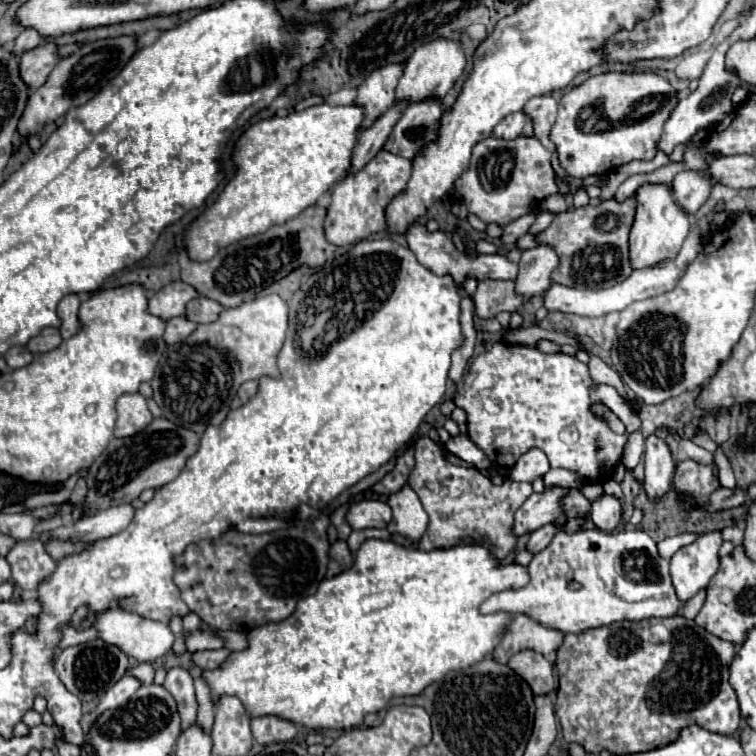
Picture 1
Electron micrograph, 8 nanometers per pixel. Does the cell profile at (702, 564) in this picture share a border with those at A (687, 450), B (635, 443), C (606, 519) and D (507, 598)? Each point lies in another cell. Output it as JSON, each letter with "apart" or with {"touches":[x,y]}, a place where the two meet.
{"A":"apart","B":"apart","C":"apart","D":{"touches":[674,591]}}

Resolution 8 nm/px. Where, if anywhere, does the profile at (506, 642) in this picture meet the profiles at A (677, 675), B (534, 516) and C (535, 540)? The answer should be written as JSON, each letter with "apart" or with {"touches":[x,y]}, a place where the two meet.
{"A":{"touches":[559,645]},"B":"apart","C":"apart"}

